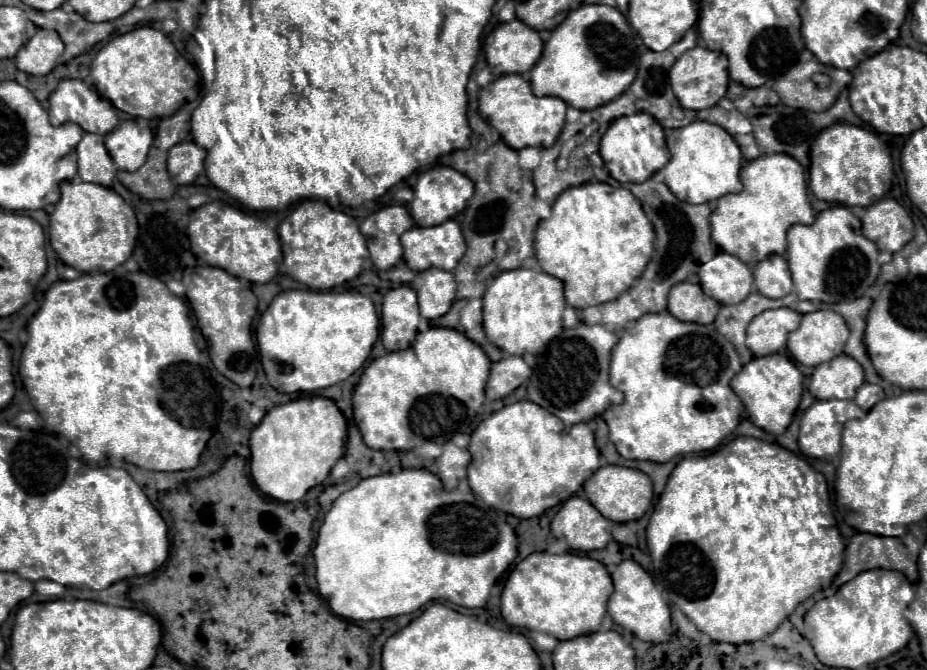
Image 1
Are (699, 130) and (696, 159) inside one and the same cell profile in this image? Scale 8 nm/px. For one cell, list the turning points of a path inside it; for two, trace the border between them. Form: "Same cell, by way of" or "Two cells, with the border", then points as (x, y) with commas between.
Same cell, by way of (699, 145)

